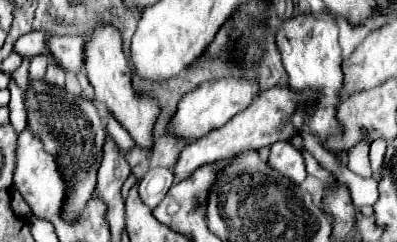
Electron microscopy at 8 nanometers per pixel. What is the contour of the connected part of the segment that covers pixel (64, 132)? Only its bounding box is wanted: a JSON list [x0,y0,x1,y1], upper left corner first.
[25,80,107,222]

